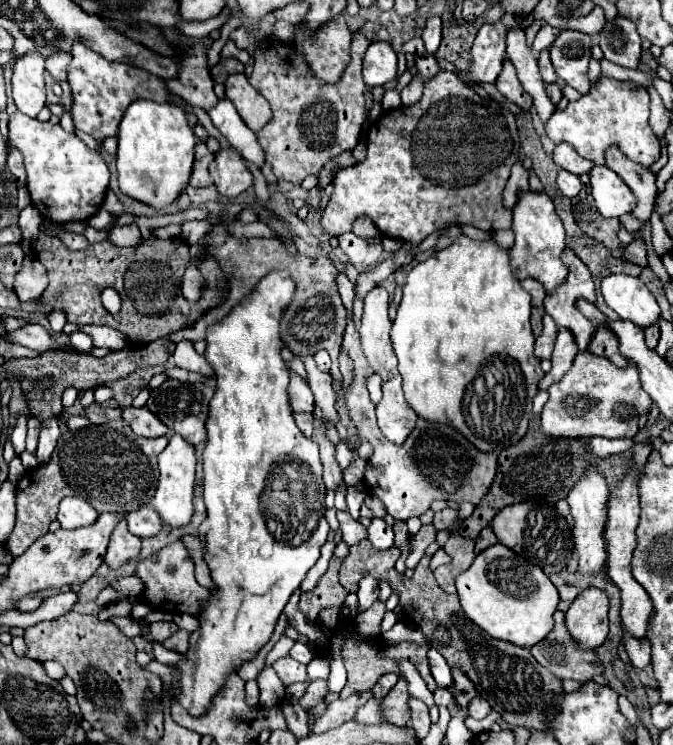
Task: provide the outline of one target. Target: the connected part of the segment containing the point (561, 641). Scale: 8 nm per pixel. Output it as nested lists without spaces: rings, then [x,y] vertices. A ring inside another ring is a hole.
[[[555,611],[553,631],[531,647],[531,655],[559,679],[587,683],[603,673],[603,665],[595,651],[577,649],[577,645],[573,645],[573,637],[569,637],[569,631],[565,629],[563,611]]]

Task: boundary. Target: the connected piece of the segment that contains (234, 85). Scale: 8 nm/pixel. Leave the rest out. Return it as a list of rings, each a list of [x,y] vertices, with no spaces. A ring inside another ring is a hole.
[[[229,75],[225,81],[225,91],[227,99],[235,105],[237,113],[251,131],[257,133],[261,127],[265,127],[271,121],[273,117],[271,107],[265,107],[265,97],[261,97],[249,85],[245,75]]]

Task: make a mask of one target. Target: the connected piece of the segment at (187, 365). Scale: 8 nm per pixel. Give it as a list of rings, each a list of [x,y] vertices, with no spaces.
[[[183,339],[183,341],[177,343],[173,359],[175,359],[177,367],[181,367],[181,369],[197,371],[197,373],[203,373],[203,375],[213,375],[213,367],[205,361],[203,355],[199,355],[195,351],[193,341],[189,341],[189,339]]]

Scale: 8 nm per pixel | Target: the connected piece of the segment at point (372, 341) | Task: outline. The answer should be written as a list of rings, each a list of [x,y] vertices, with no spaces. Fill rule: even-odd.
[[[375,287],[365,297],[363,325],[359,329],[363,353],[369,359],[375,373],[389,377],[395,373],[397,357],[393,353],[393,343],[389,337],[391,319],[389,319],[389,293],[383,287]]]

